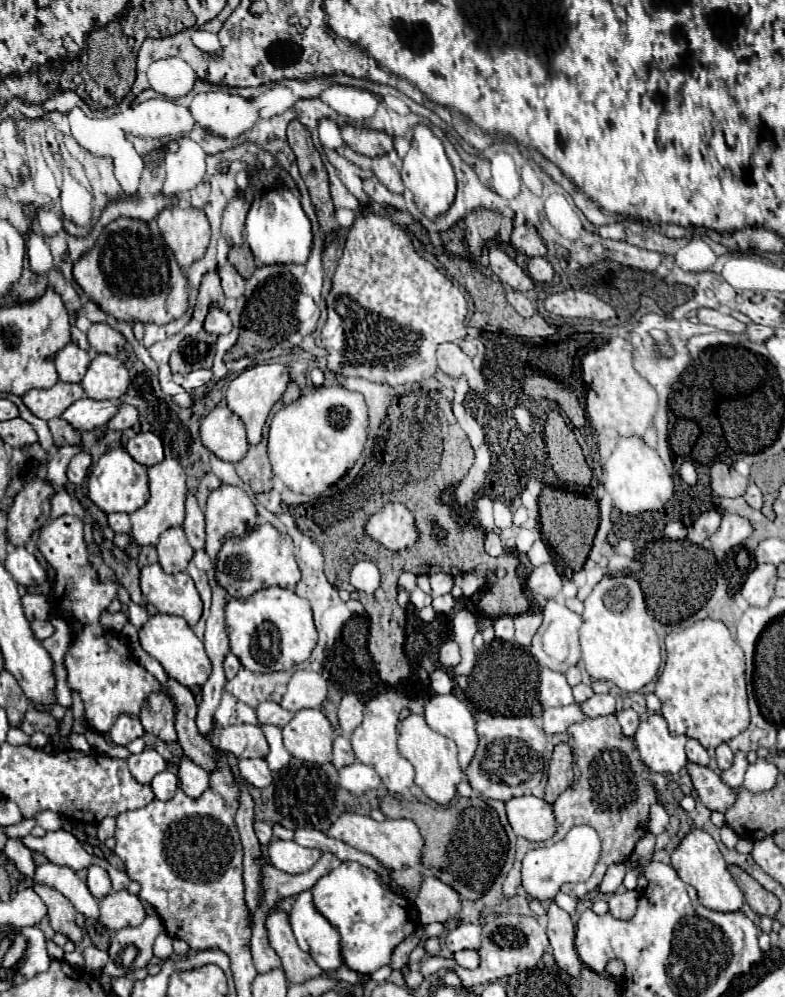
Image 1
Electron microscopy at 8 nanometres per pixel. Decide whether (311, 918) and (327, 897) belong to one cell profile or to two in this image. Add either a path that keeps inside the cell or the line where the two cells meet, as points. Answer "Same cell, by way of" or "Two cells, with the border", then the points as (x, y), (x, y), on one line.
Two cells, with the border (311, 889), (315, 907), (321, 912), (323, 917), (329, 920), (329, 923), (332, 923), (339, 930), (344, 964)

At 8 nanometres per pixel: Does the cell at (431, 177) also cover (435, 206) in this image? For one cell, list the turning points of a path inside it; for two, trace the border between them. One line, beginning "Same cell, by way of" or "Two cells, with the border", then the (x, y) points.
Same cell, by way of (430, 192)

